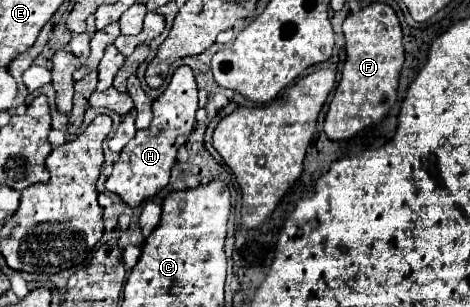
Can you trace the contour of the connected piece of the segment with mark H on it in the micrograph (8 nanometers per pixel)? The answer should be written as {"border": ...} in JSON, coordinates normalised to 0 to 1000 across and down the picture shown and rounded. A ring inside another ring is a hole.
{"border":[[[383,215],[370,235],[357,287],[323,332],[328,384],[319,410],[311,423],[294,423],[289,443],[281,450],[281,469],[260,482],[255,515],[243,534],[234,580],[226,586],[226,612],[251,632],[281,678],[302,671],[306,651],[340,625],[362,586],[362,554],[374,528],[379,482],[396,469],[404,430],[413,423],[417,358],[421,358],[421,280],[413,241],[400,215]]]}

